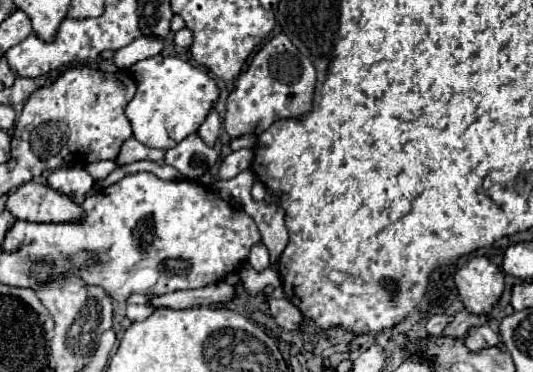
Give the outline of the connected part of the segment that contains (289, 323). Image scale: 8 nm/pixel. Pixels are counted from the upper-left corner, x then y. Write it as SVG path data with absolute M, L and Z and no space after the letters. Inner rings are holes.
M268 286L268 288L264 288L264 294L268 296L270 314L274 316L276 324L282 330L288 330L288 332L302 332L302 314L300 314L300 310L286 298L282 298L282 300L272 298L273 290L272 286Z

